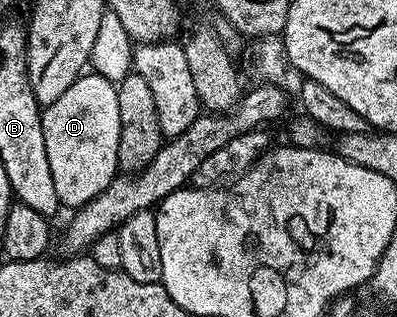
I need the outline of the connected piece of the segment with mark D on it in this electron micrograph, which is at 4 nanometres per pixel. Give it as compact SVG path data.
M98 78L98 86L76 84L50 106L42 110L44 144L48 148L48 164L52 168L52 184L56 184L56 196L63 207L77 208L88 204L119 173L118 149L120 148L120 100L118 87L106 78Z

